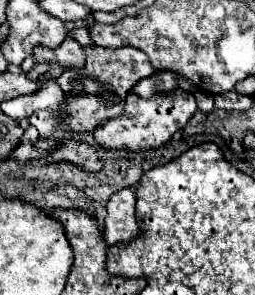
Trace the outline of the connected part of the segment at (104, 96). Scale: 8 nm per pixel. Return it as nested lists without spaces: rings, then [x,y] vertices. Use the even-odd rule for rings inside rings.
[[[84,46],[84,54],[86,54],[86,66],[80,70],[64,70],[64,74],[56,80],[60,84],[60,88],[64,90],[68,104],[64,106],[64,110],[60,112],[52,112],[52,110],[42,110],[30,116],[30,124],[38,128],[40,138],[48,138],[52,136],[54,130],[62,128],[62,130],[76,130],[76,132],[88,132],[94,130],[102,120],[114,118],[122,112],[122,106],[116,104],[116,96],[118,98],[126,98],[128,90],[144,76],[152,74],[154,68],[148,60],[148,56],[142,50],[136,50],[132,46],[128,48],[102,48],[102,46]],[[64,114],[70,116],[68,124],[62,120]]]

